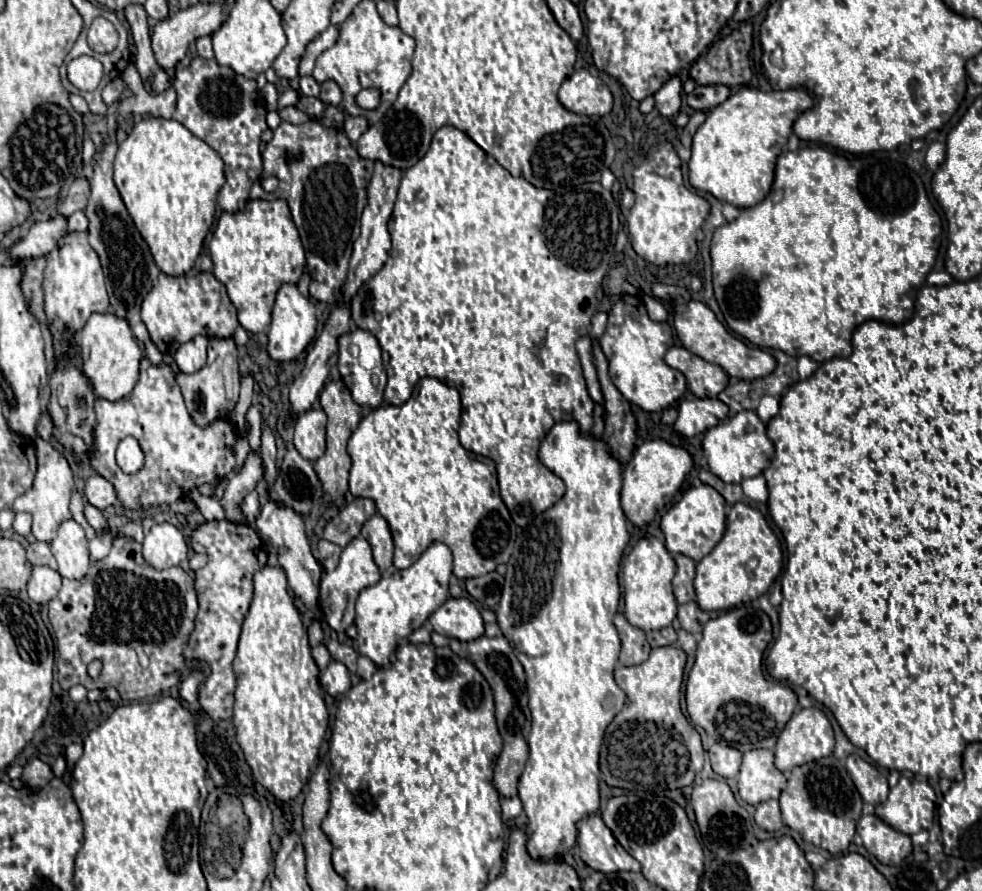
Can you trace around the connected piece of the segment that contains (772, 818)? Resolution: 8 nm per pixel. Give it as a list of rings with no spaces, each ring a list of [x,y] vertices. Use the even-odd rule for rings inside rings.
[[[767,800],[767,802],[761,802],[757,806],[757,812],[755,812],[755,822],[759,828],[767,830],[767,832],[775,832],[783,826],[783,820],[781,820],[781,812],[779,812],[779,800]]]

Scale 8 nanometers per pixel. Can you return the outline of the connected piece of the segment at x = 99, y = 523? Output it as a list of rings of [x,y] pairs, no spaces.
[[[91,504],[85,506],[85,516],[87,516],[87,522],[89,522],[95,530],[99,530],[99,528],[107,528],[107,526],[109,526],[107,518],[103,516],[103,512],[97,510],[97,508],[91,506]]]

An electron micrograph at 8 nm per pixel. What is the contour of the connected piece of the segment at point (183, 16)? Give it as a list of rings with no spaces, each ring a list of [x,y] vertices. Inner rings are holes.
[[[199,2],[191,8],[185,8],[185,10],[179,10],[177,14],[157,22],[157,26],[153,28],[153,34],[151,34],[151,48],[155,52],[155,58],[159,62],[159,66],[163,70],[169,70],[169,68],[175,68],[179,60],[183,60],[183,56],[187,54],[187,48],[191,42],[195,42],[197,38],[201,36],[211,36],[213,32],[217,32],[221,28],[221,24],[227,20],[227,14],[225,14],[225,6],[221,2]]]

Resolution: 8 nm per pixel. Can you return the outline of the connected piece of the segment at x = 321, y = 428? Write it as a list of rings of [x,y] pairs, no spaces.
[[[309,410],[295,422],[295,448],[307,460],[317,460],[325,452],[325,424],[323,410]]]

